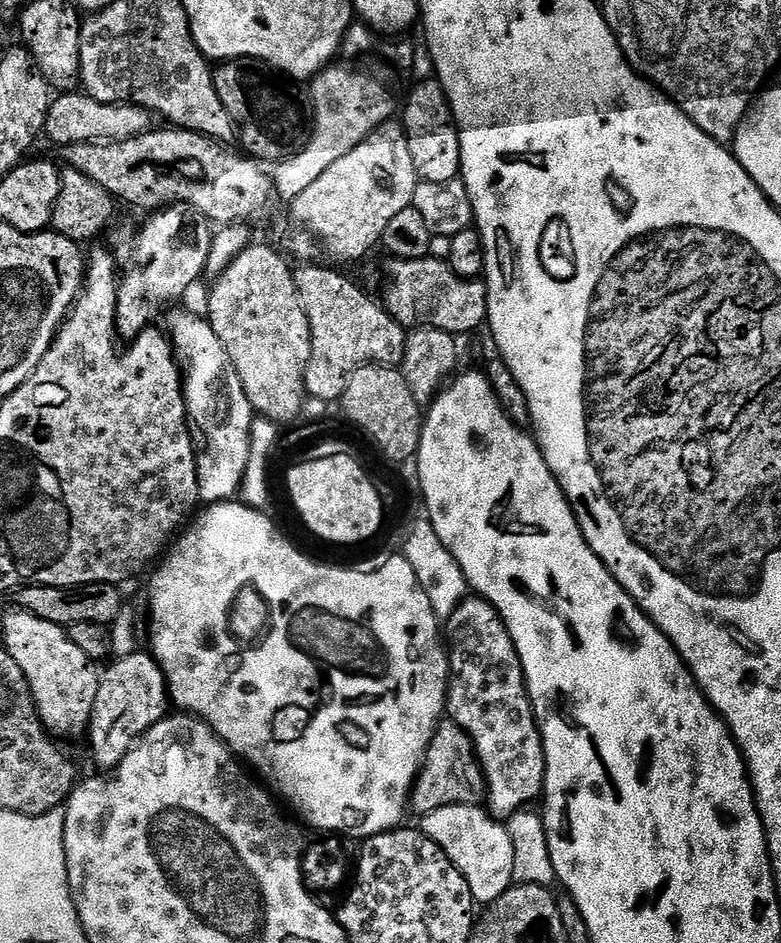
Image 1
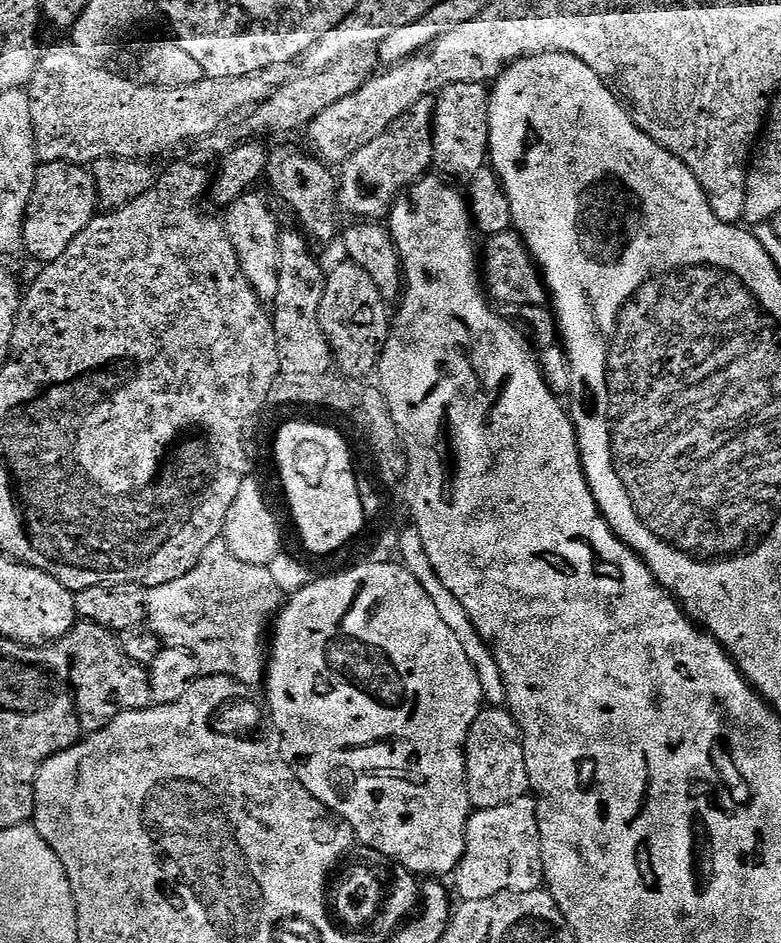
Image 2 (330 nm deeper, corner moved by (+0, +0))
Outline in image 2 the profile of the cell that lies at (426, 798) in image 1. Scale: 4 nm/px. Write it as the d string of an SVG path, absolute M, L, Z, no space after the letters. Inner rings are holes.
M485 707L474 726L470 726L464 747L464 787L467 803L476 810L506 806L529 795L524 735L520 733L520 723L507 707Z

